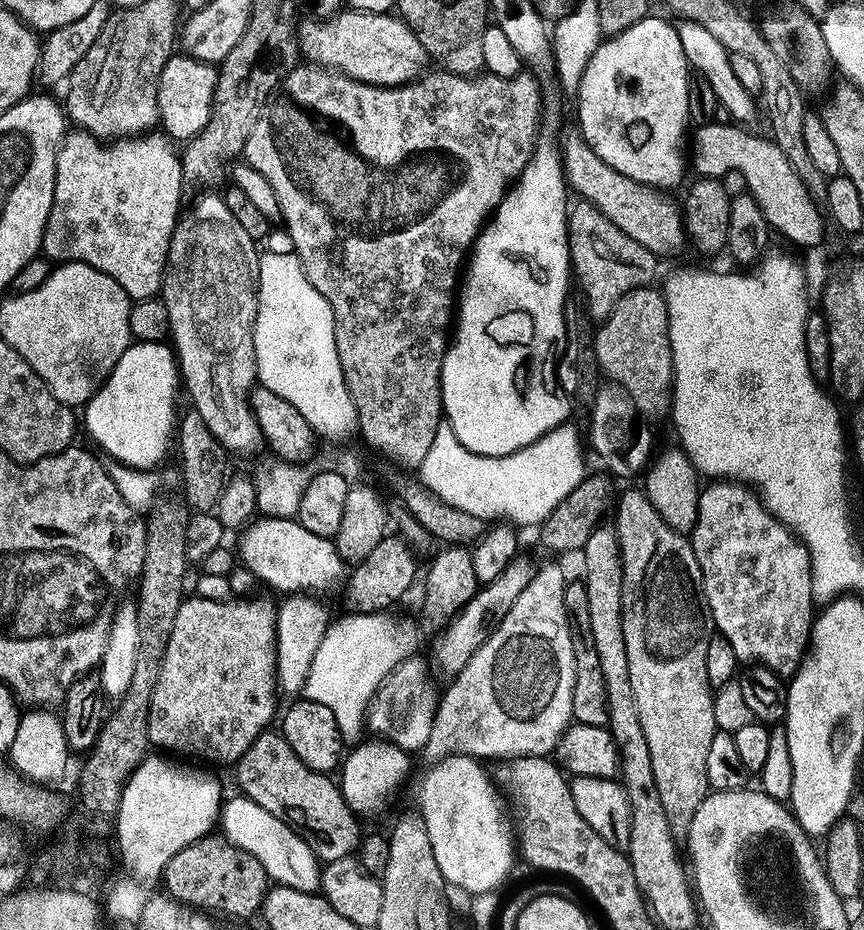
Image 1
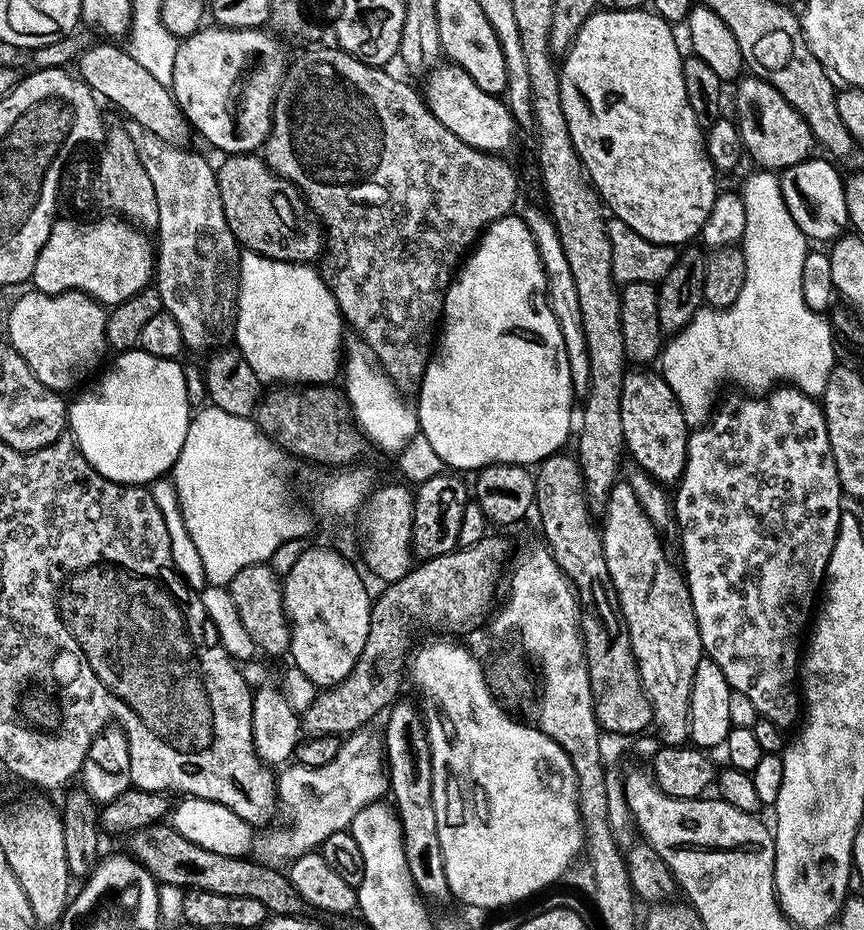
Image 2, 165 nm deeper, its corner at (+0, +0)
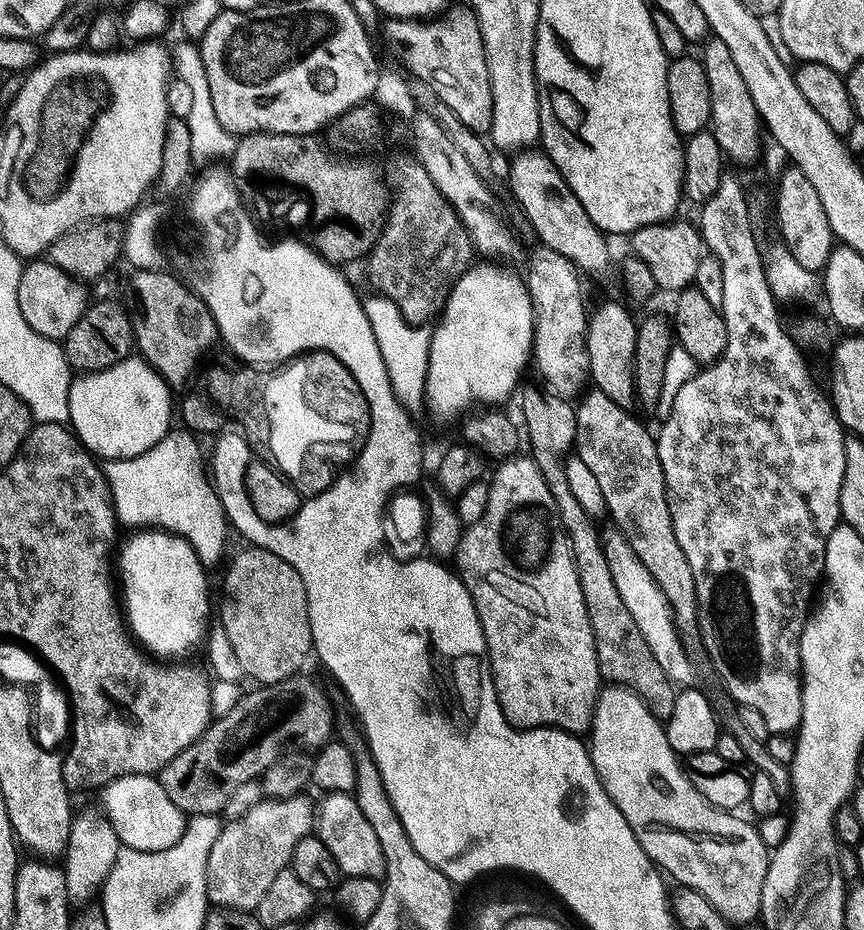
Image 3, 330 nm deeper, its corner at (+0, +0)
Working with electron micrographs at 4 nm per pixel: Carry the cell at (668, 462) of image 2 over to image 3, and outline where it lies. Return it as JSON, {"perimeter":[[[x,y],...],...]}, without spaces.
{"perimeter":[[[608,300],[587,317],[587,375],[592,384],[620,407],[631,409],[637,403],[635,388],[635,344],[637,321],[616,300]]]}

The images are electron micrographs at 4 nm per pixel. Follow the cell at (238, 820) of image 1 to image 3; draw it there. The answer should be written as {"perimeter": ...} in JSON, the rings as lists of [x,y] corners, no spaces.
{"perimeter":[[[155,775],[118,777],[104,785],[100,794],[99,807],[114,826],[123,847],[143,852],[166,850],[186,831],[184,813],[166,798],[166,790],[162,790]]]}

